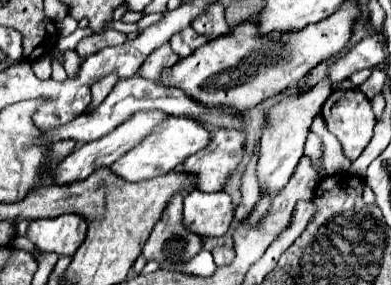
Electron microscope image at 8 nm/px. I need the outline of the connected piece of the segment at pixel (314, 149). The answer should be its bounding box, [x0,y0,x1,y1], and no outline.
[304,131,323,173]

